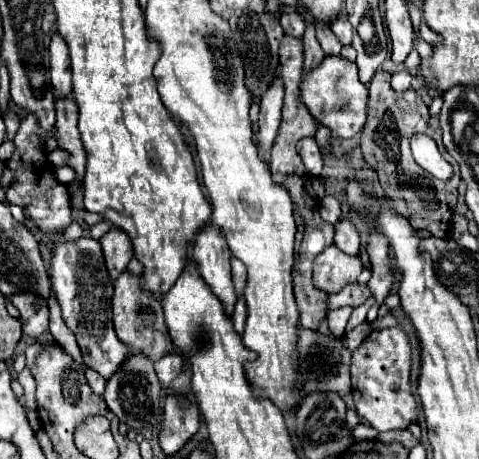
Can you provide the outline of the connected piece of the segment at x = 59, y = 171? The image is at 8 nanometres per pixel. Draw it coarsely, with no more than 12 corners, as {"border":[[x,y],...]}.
{"border":[[68,166],[54,169],[56,180],[71,184],[74,171]]}

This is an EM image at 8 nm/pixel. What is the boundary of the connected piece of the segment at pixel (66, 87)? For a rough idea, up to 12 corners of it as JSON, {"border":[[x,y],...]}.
{"border":[[64,39],[50,43],[54,99],[72,95],[70,57]]}

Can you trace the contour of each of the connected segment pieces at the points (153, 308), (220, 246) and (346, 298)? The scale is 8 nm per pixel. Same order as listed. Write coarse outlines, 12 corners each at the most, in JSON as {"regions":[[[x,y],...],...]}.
{"regions":[[[140,277],[114,283],[118,339],[152,361],[172,349],[160,301]],[[212,225],[196,235],[192,261],[230,317],[238,301],[230,251]],[[350,283],[328,299],[330,309],[358,307],[372,291],[366,283]]]}

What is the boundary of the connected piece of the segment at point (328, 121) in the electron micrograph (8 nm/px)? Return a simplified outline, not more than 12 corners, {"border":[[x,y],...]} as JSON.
{"border":[[326,55],[298,101],[336,139],[366,123],[356,63]]}

